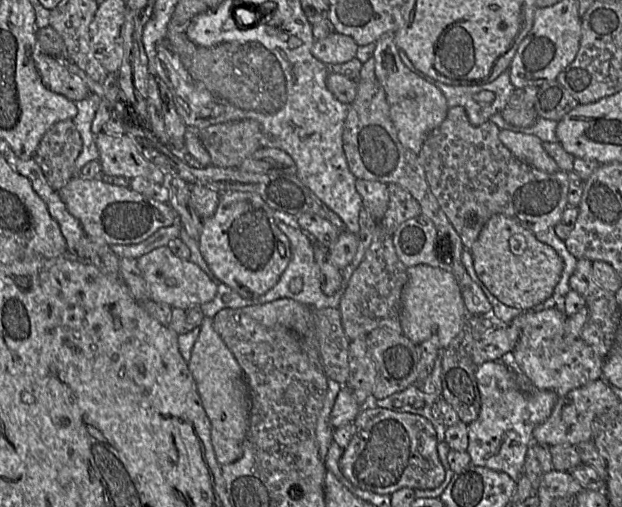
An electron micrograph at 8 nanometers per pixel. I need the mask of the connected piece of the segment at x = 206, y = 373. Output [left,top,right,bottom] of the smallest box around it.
[188,317,250,464]

